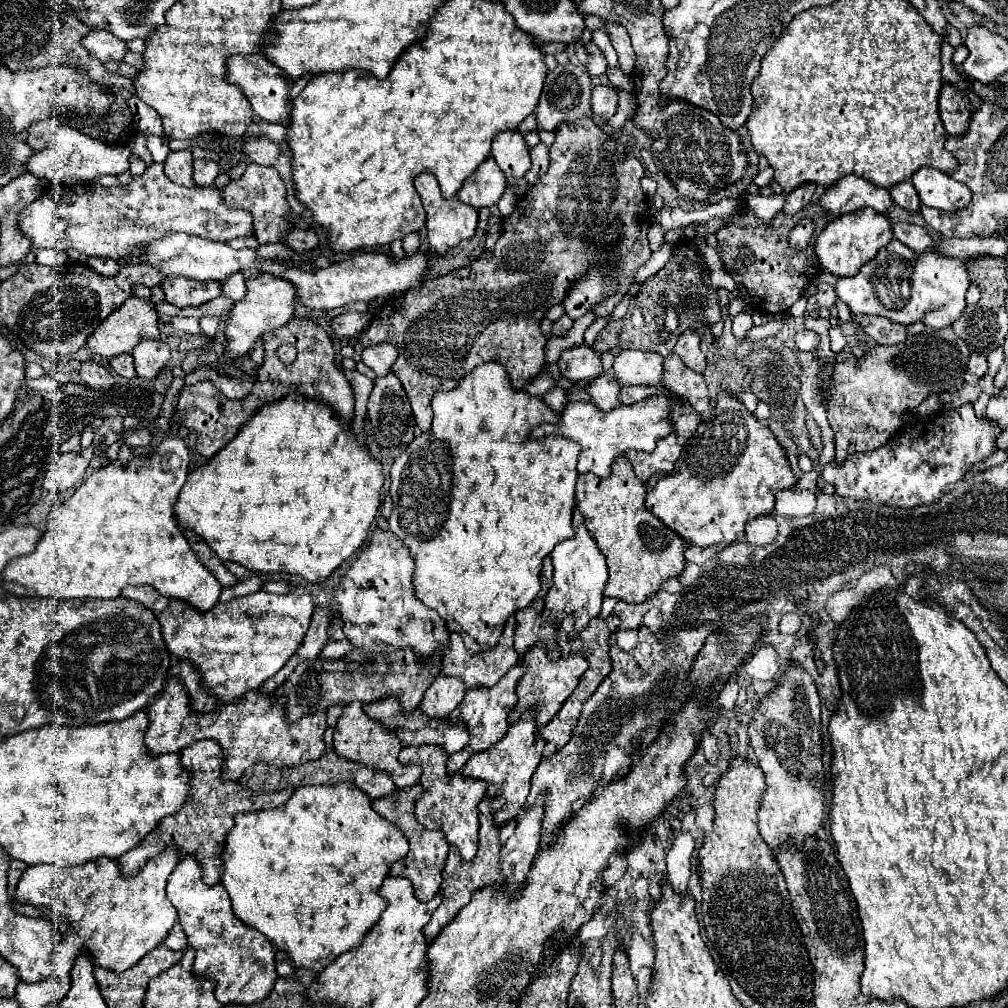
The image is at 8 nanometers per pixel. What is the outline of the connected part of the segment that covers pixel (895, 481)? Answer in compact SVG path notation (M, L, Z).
M965 403L959 409L937 415L929 423L899 431L877 451L847 455L841 467L837 461L827 463L821 469L821 481L831 483L835 495L849 499L879 499L885 505L903 509L935 503L947 485L961 481L969 469L997 451L995 439L999 433L1003 429L997 423L977 417L973 405Z

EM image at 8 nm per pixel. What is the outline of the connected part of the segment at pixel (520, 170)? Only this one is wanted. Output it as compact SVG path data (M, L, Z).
M517 129L495 135L491 155L501 167L501 171L509 177L523 177L531 167L529 147Z

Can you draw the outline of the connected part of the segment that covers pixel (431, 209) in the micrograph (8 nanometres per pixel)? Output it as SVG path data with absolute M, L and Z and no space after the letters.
M421 173L415 179L415 189L417 189L417 193L419 193L421 201L423 201L425 211L427 211L427 239L429 239L431 247L439 255L445 255L447 249L451 249L451 247L459 245L463 239L469 239L469 237L475 235L479 211L475 207L465 207L465 203L461 203L457 197L445 199L441 195L441 189L439 189L439 183L437 183L435 175Z

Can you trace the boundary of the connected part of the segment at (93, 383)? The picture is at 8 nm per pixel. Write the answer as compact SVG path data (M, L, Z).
M83 361L79 375L87 387L93 387L95 391L105 391L115 385L115 377L97 361Z

